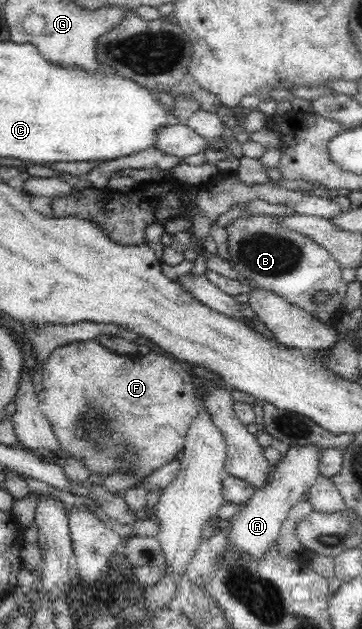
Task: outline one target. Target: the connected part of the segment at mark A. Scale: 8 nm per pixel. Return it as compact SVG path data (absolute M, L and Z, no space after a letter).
M292 447L285 457L277 462L267 483L246 502L243 509L232 515L232 529L228 539L244 555L263 556L265 549L271 548L284 521L288 519L290 509L299 501L306 499L309 489L318 479L318 463L321 449L318 447Z

